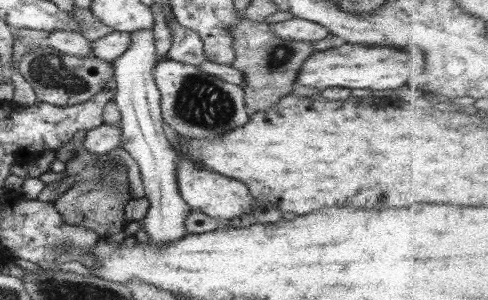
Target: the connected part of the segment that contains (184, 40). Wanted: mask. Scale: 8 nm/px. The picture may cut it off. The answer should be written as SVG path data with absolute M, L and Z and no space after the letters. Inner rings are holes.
M177 23L170 24L170 31L172 32L173 46L167 52L167 59L197 67L207 61L203 41L196 31Z

